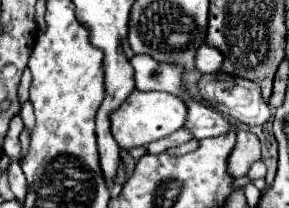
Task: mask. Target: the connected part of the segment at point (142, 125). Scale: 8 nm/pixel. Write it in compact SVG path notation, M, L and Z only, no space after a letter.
M133 90L129 98L109 114L111 120L111 134L117 144L125 150L133 146L147 146L159 138L169 136L171 132L183 128L185 124L185 104L179 98L173 98L165 92L141 92Z

